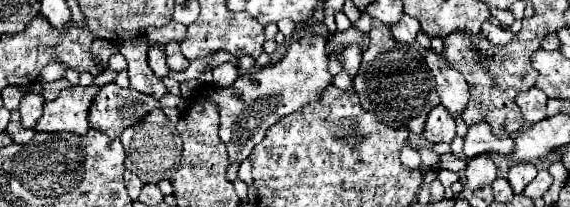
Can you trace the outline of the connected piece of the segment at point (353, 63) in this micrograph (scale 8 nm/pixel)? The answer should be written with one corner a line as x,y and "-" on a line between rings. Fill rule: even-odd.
345,46
343,50
339,50
339,60
343,64
343,70
349,72
351,78
355,78
357,70
359,70
359,62
361,62
361,48
359,46

